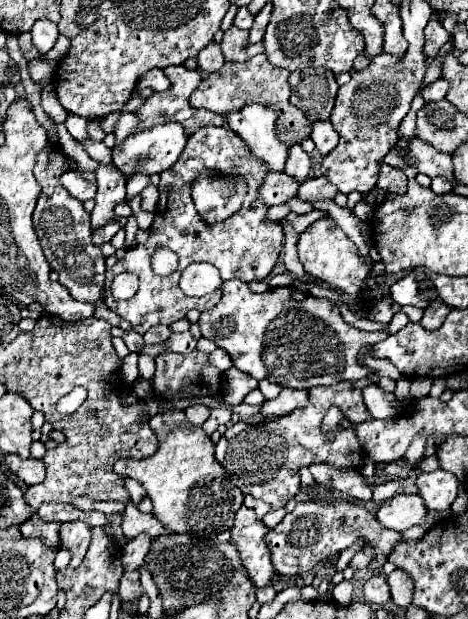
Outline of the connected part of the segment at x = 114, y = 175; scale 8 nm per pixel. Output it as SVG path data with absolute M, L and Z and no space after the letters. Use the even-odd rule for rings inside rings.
M99 166L97 172L97 196L95 196L95 210L91 212L91 228L97 230L105 224L111 224L117 220L117 214L113 212L117 204L125 202L125 178L115 166Z

